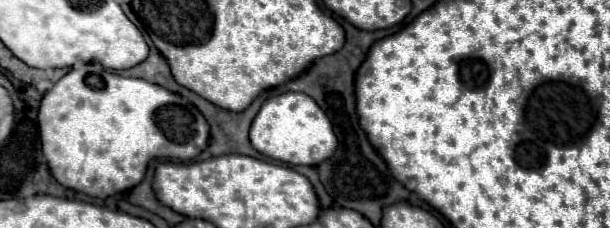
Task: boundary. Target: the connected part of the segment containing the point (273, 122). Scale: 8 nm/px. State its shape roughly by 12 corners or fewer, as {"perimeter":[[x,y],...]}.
{"perimeter":[[305,93],[267,99],[249,137],[261,155],[319,165],[337,149]]}

